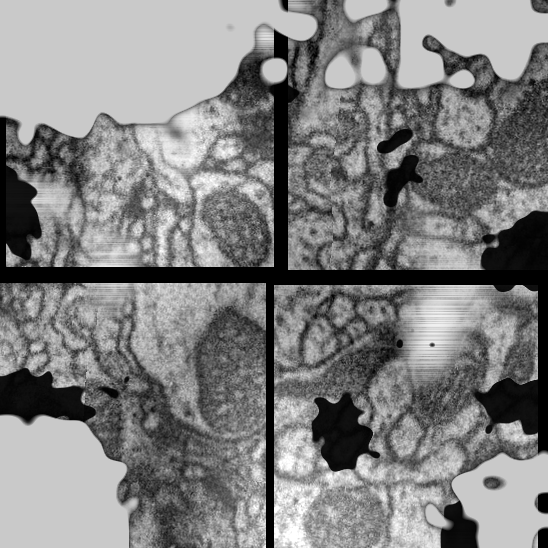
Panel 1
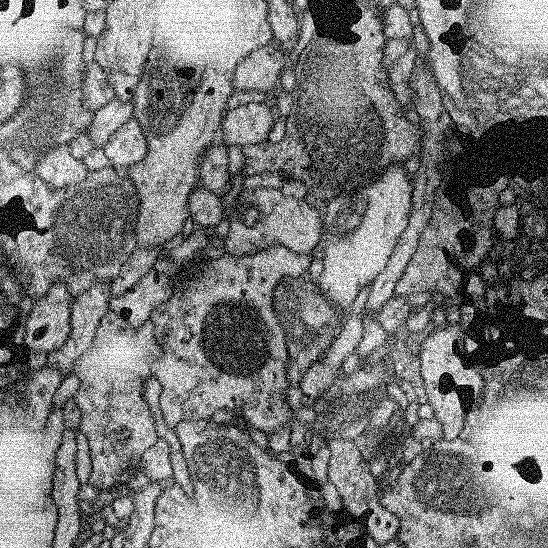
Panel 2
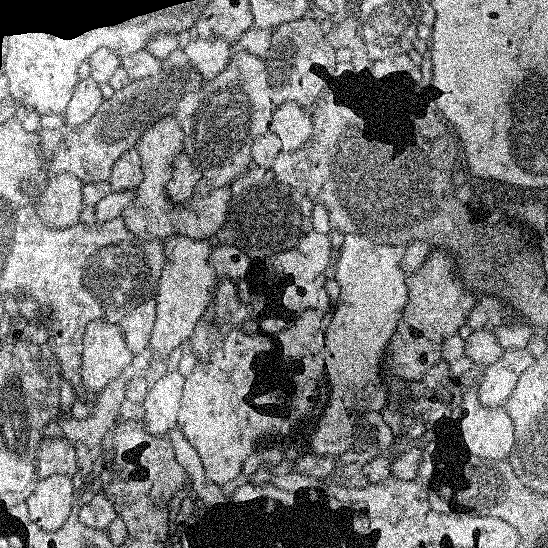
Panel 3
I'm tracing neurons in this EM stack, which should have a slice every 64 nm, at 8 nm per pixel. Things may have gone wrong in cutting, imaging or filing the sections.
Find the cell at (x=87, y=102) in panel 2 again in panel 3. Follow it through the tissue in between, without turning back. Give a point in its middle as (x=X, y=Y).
(x=126, y=175)

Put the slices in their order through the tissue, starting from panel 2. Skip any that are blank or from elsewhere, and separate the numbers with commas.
2, 1, 3

